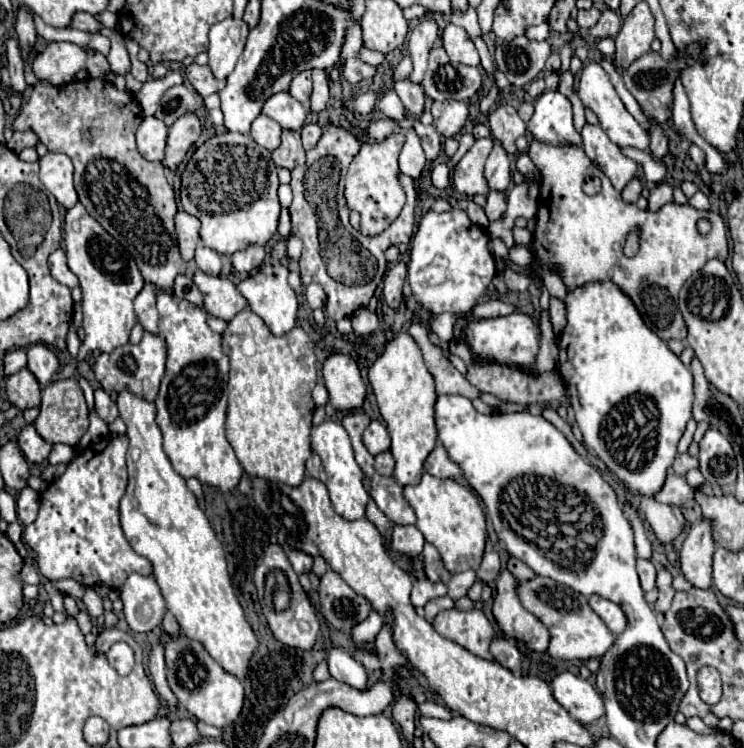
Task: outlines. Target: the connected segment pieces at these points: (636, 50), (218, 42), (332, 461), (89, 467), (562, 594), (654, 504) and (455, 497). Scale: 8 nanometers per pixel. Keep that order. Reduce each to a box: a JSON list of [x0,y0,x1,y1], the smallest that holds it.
[[614,1,654,71],[208,19,248,79],[312,419,368,521],[22,435,152,589],[520,577,616,661],[638,497,686,547],[404,473,486,575]]

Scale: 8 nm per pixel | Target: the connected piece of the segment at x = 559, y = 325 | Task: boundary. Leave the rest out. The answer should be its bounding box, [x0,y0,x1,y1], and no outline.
[550,297,566,337]

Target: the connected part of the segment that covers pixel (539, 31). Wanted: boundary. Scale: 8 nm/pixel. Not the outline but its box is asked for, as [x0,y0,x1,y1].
[526,23,552,41]

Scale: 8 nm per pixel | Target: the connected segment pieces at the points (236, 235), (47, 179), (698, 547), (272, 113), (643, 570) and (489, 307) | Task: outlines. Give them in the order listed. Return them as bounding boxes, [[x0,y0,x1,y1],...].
[[180,133,280,255],[40,153,78,209],[680,519,716,589],[262,91,306,131],[638,559,656,591],[470,299,516,321]]

